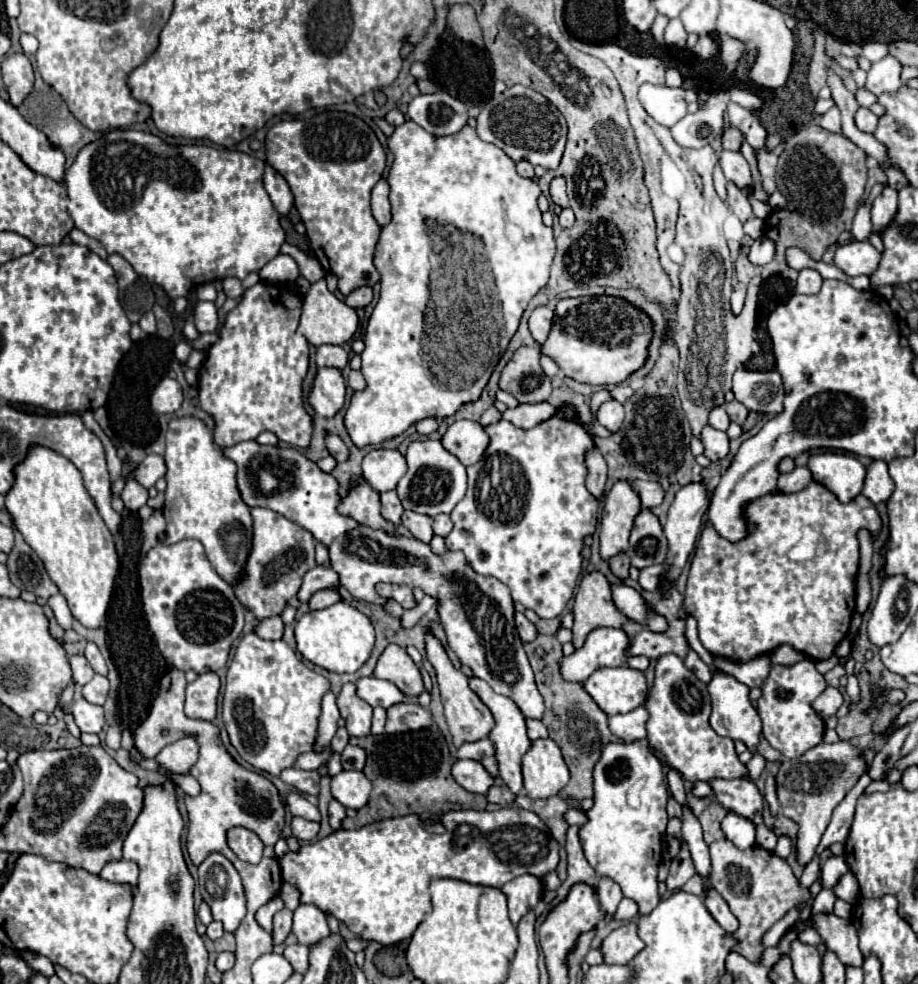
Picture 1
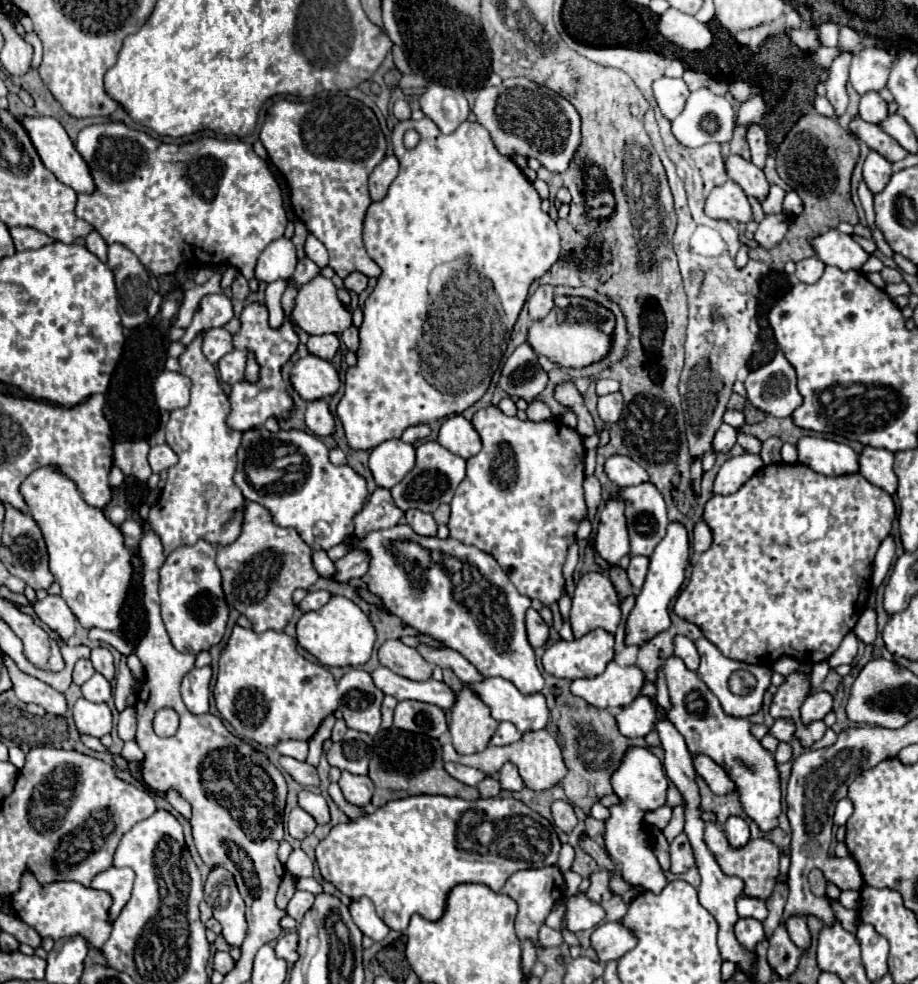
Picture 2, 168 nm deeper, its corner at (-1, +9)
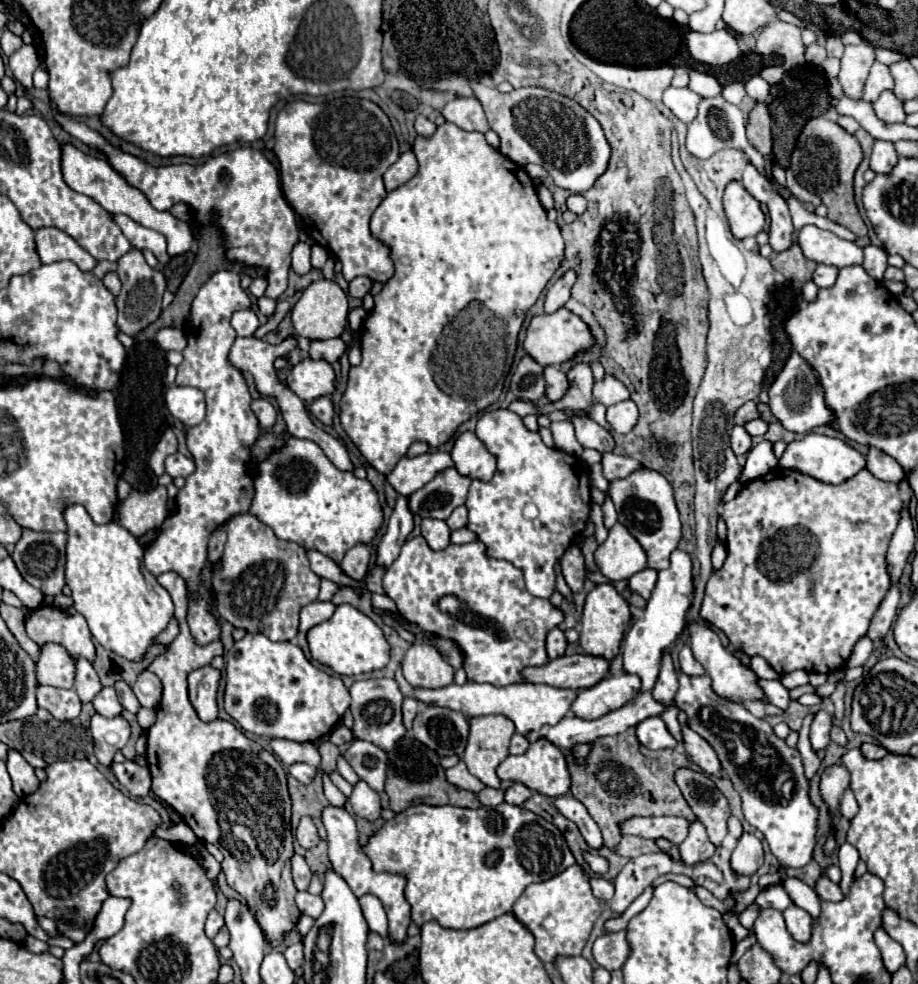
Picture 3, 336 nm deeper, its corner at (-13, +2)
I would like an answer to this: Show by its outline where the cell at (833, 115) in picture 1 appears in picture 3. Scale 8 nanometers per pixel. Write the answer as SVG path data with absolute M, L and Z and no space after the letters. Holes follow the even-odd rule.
M862 41L860 45L846 47L846 51L842 55L842 69L838 75L844 97L862 99L864 81L868 79L868 69L874 63L874 59L876 59L874 47L866 41Z

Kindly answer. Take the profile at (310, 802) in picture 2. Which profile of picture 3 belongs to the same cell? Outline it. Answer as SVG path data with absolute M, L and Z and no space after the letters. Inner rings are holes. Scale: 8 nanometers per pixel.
M334 805L324 807L322 823L324 823L326 831L328 831L328 855L330 855L334 871L344 877L344 881L350 885L350 889L352 889L352 893L356 897L372 893L384 903L384 909L388 913L390 939L396 941L396 943L402 943L406 939L406 929L410 925L410 905L404 899L404 885L406 885L404 877L392 875L392 873L374 873L372 871L370 859L362 853L362 849L358 845L356 823L354 823L354 819L350 817L350 813L344 807L334 807Z

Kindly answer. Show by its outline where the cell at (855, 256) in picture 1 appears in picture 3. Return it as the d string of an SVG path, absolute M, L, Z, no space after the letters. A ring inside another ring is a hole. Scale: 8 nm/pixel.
M816 225L802 227L800 247L804 255L816 263L832 265L838 269L862 265L862 249L856 243L844 241L830 231L818 229Z

